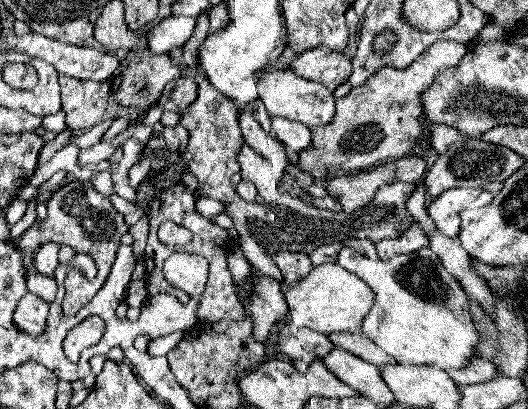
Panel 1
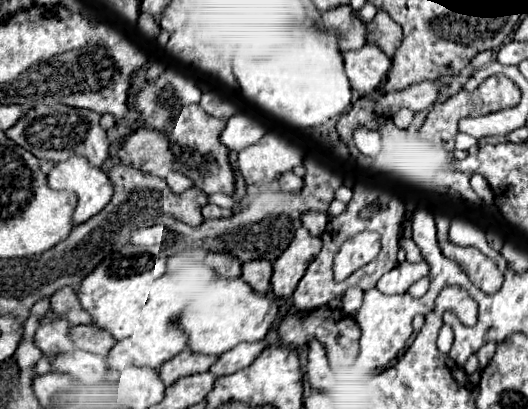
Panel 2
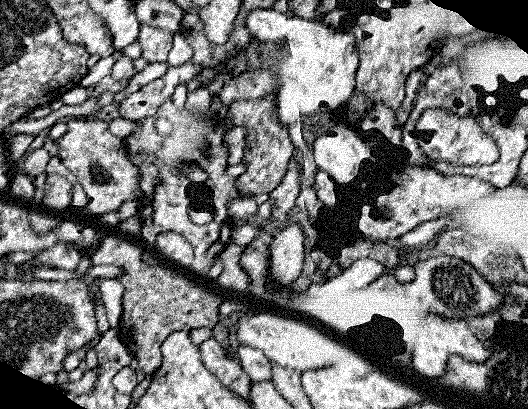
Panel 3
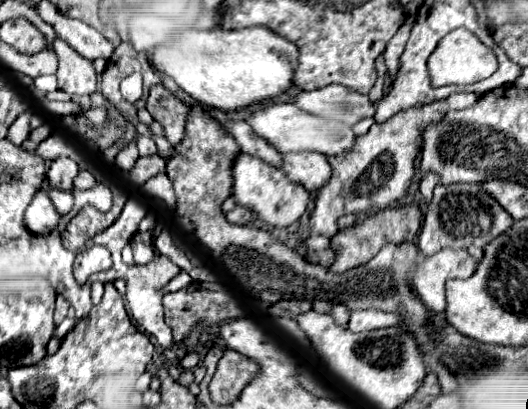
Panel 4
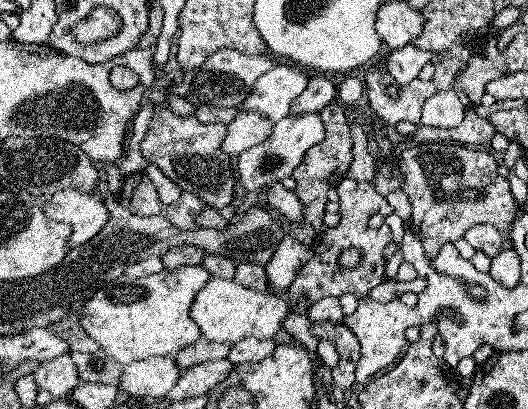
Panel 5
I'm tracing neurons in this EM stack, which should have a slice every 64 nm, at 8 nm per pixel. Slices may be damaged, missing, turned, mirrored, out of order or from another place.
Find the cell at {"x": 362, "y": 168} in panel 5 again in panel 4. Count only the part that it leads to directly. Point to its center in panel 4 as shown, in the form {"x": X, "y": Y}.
{"x": 167, "y": 110}

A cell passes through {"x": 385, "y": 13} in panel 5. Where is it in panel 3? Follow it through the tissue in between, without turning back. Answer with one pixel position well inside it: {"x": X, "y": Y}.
{"x": 268, "y": 26}

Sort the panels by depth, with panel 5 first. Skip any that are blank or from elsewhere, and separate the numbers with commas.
5, 2, 4, 1, 3

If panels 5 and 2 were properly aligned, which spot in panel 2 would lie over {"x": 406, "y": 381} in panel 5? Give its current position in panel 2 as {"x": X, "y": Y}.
{"x": 409, "y": 377}

